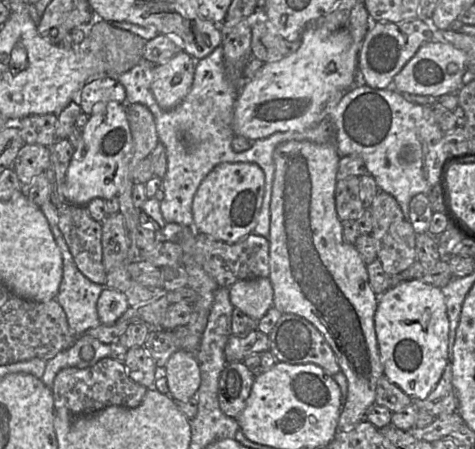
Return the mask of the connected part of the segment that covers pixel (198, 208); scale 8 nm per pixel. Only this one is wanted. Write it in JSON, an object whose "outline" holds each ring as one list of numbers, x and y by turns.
{"outline":[[235,162,216,165,202,180,192,202,193,227,227,244,250,234,257,224,265,190,265,174,256,163]]}

